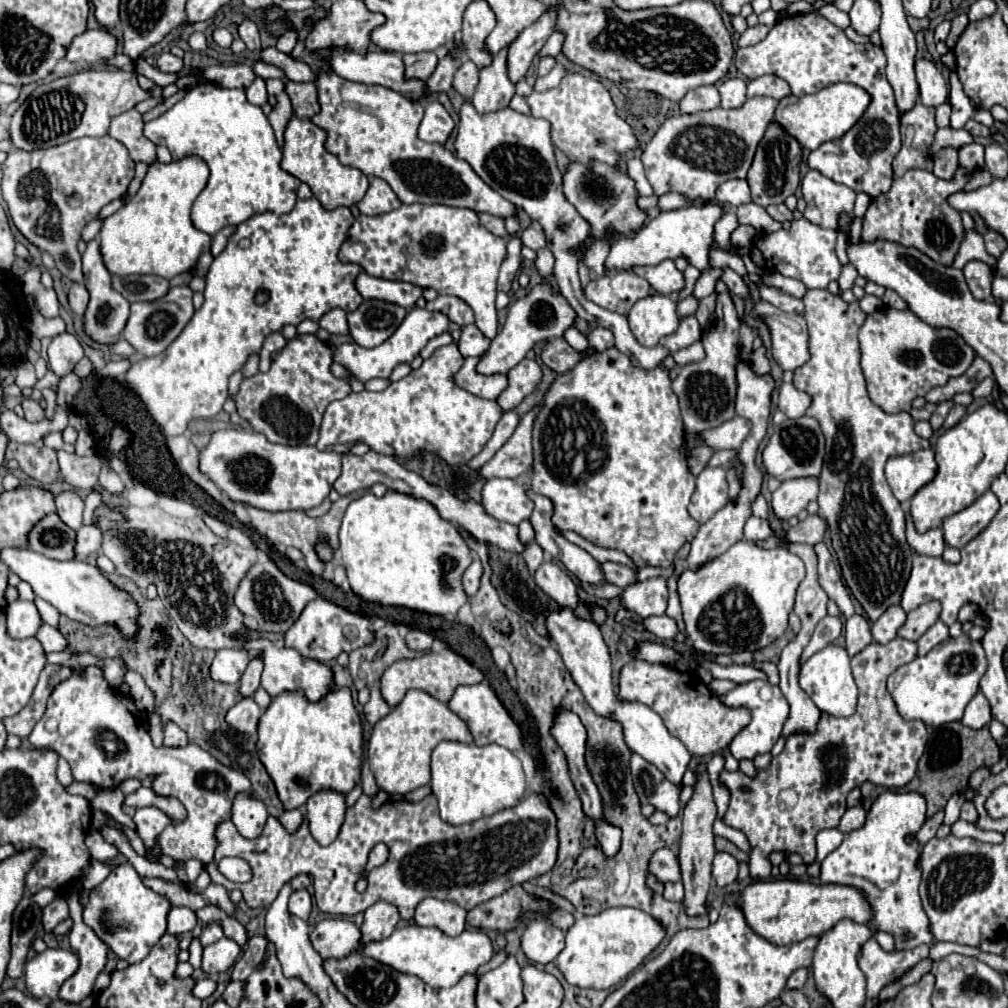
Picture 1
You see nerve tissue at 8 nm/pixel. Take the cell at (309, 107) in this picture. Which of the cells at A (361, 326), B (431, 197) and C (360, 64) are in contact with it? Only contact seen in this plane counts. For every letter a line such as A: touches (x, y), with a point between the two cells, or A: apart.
A: apart
B: touches (317, 100)
C: apart

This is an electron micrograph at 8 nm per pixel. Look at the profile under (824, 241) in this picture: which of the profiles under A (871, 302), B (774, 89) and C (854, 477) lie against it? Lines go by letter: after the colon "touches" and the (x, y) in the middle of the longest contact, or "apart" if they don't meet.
A: apart
B: apart
C: touches (816, 288)

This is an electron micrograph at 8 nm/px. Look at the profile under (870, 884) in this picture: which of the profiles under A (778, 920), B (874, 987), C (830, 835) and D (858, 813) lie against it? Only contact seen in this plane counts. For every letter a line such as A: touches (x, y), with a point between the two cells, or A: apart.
A: touches (852, 887)
B: touches (913, 948)
C: touches (834, 849)
D: touches (859, 826)

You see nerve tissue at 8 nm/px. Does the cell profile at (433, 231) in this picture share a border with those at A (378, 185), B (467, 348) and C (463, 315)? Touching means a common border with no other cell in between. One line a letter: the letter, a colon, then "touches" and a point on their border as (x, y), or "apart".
A: touches (382, 213)
B: touches (481, 332)
C: touches (463, 301)

